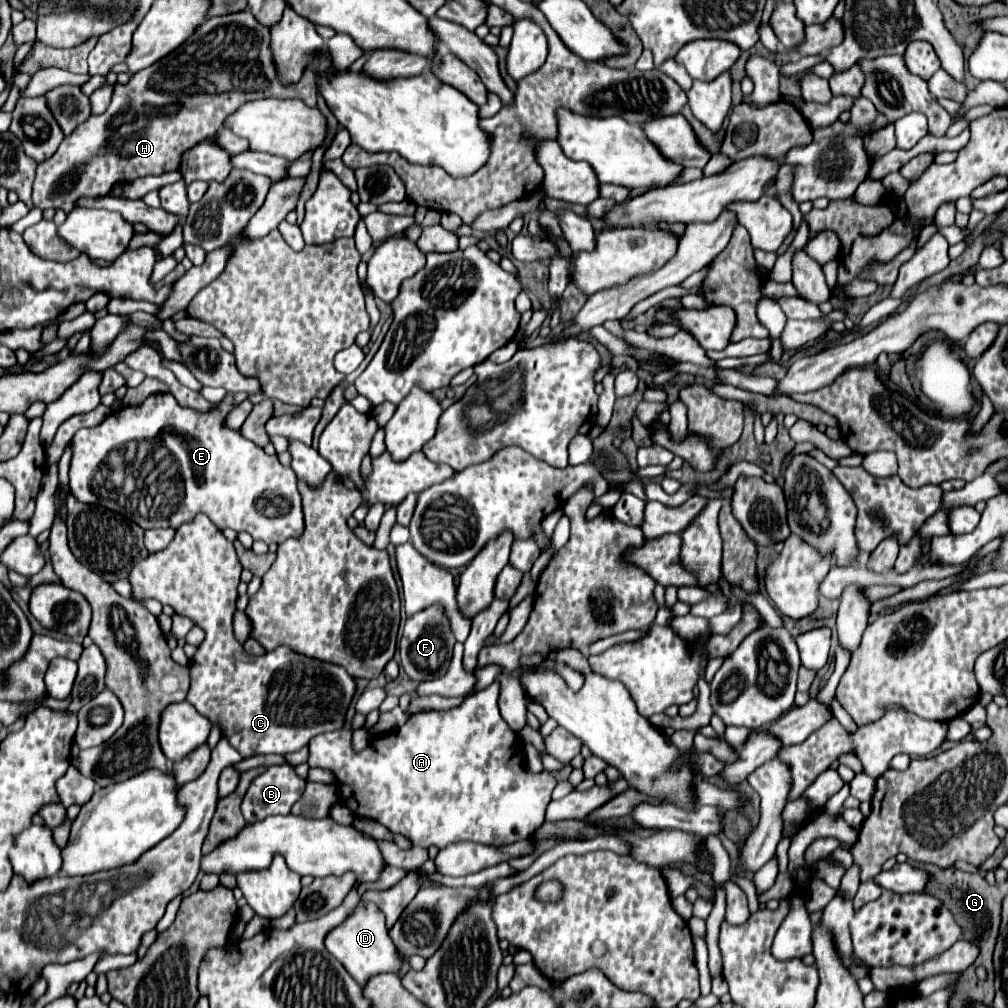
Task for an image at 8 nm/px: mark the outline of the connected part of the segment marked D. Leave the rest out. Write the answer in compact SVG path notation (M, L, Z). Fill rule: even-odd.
M363 899L355 907L355 911L345 917L341 925L333 927L327 933L325 947L337 961L341 961L341 965L359 985L365 985L371 975L379 975L387 971L399 973L399 967L401 967L401 959L397 957L395 945L391 943L391 937L387 933L383 913L373 903L363 901Z

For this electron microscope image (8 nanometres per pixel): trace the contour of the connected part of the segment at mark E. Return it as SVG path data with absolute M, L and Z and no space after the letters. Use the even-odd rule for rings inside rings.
M231 393L225 397L225 401L219 405L219 411L211 411L211 415L199 415L199 411L187 411L185 407L179 407L173 395L151 395L139 407L121 407L107 415L101 425L77 431L71 439L71 493L81 503L103 505L121 513L123 517L135 521L141 529L165 527L165 519L169 527L177 529L181 523L191 521L197 513L207 513L219 529L231 527L235 531L247 531L253 539L261 539L265 543L283 543L289 537L301 535L305 523L295 471L291 471L291 467L283 467L277 461L277 455L267 455L253 441L247 441L239 431L231 431L225 425L225 417L233 409L231 397ZM139 445L145 447L143 461L137 461ZM91 475L95 475L95 491L91 487ZM125 479L131 481L131 485L125 487Z

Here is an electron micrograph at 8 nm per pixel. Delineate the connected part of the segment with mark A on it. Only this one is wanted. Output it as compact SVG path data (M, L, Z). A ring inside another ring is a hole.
M493 683L481 691L477 691L475 695L463 699L461 705L453 707L453 709L447 709L447 711L427 711L427 713L417 713L417 715L411 715L411 719L395 729L395 731L387 731L387 733L381 733L377 737L371 739L371 743L363 749L363 751L355 751L353 745L351 745L351 729L337 729L337 731L331 731L331 733L323 733L323 735L317 735L315 739L311 739L309 743L309 767L321 767L321 769L327 769L335 775L335 785L337 785L337 791L339 791L339 801L355 815L355 817L367 817L367 819L373 819L381 825L385 825L391 833L395 835L403 835L411 841L413 847L447 847L447 843L457 843L457 841L473 841L473 843L515 843L519 839L525 839L527 835L531 835L531 831L539 829L545 821L545 809L551 801L551 791L555 789L557 785L557 779L553 773L549 771L541 771L537 775L533 775L531 771L527 771L527 767L523 767L523 751L521 751L521 759L515 759L515 753L519 749L519 737L517 733L507 727L506 721L499 715L499 707L497 707L497 699L499 699L499 685Z

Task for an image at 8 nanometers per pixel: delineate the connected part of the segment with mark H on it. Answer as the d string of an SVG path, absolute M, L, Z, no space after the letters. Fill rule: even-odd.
M247 11L211 17L187 39L181 47L153 63L151 67L131 75L127 85L117 85L113 93L113 101L105 113L93 115L83 127L75 129L75 135L63 139L57 153L37 167L37 177L33 183L33 203L39 209L63 209L71 213L77 207L77 201L83 197L99 197L107 195L111 187L131 183L139 177L161 175L165 171L173 171L179 167L179 157L195 143L215 135L223 121L239 109L243 103L267 97L299 97L303 103L315 107L317 105L317 75L315 71L323 71L329 67L329 53L313 61L311 67L305 69L303 79L293 87L283 87L275 79L275 67L271 67L269 53L271 33L267 27L259 27L255 17Z

